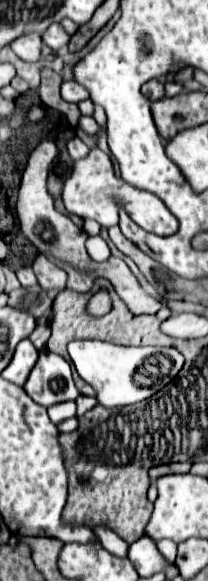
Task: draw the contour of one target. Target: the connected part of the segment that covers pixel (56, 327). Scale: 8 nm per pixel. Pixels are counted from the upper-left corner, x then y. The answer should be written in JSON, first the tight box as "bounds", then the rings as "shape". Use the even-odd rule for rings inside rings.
{"bounds":[47,283,173,359],"shape":[[[107,283],[107,291],[111,295],[111,311],[103,317],[93,317],[87,311],[87,303],[91,295],[79,295],[69,289],[61,291],[53,299],[53,319],[51,319],[51,337],[47,341],[47,349],[51,353],[57,353],[67,359],[67,343],[73,339],[99,339],[99,341],[109,341],[117,343],[123,347],[139,347],[139,345],[171,345],[173,337],[167,337],[161,331],[161,321],[155,315],[133,315],[125,305],[121,305],[121,299],[115,295],[113,287]]]}

